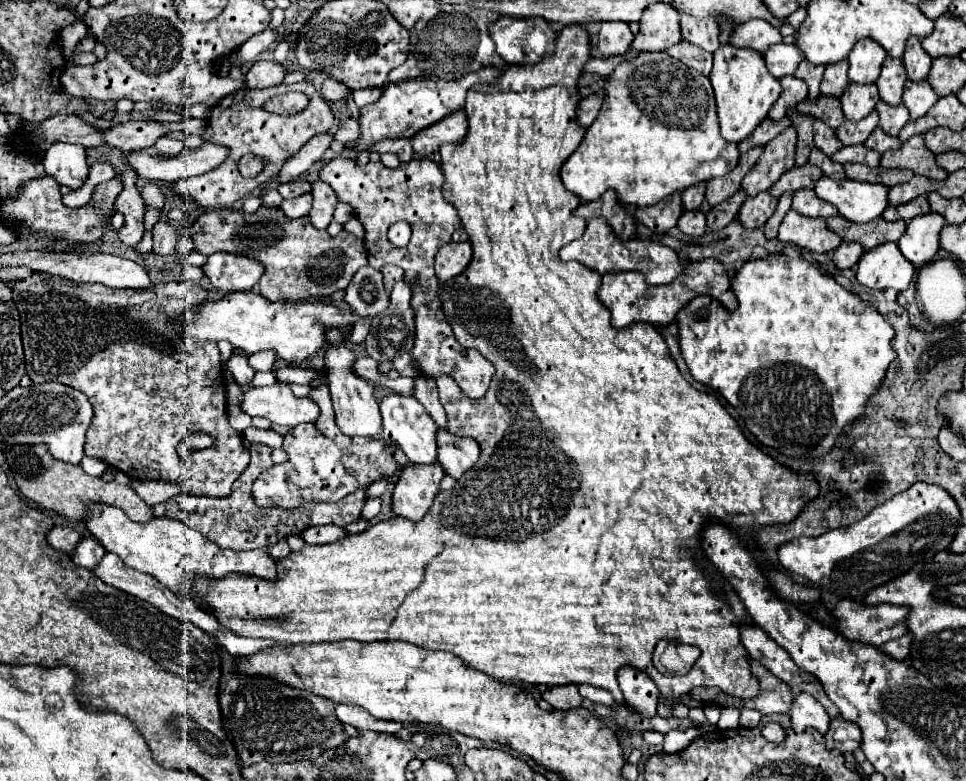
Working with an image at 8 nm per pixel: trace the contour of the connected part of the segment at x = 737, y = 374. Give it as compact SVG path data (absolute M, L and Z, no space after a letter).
M769 254L769 256L759 258L759 260L749 260L741 266L741 270L737 270L731 284L733 284L733 292L739 300L739 306L733 312L723 310L719 300L715 300L711 296L695 296L695 300L691 300L687 306L683 306L681 312L677 314L679 346L681 346L683 358L689 366L689 372L693 374L695 380L699 380L699 382L711 386L713 390L717 390L719 394L723 394L725 400L739 410L747 428L751 430L751 434L761 444L773 446L773 448L777 448L783 454L793 456L793 458L819 458L819 456L827 454L831 450L831 446L835 444L835 438L843 432L845 424L863 416L863 412L865 412L863 408L865 408L867 400L881 386L885 372L887 372L887 366L897 358L897 354L893 352L893 348L889 344L893 338L893 328L885 322L885 318L879 314L879 310L875 306L861 300L853 292L845 290L841 284L835 282L833 276L821 274L819 266L805 260L805 258L793 258L791 260L791 258L783 258L781 254Z

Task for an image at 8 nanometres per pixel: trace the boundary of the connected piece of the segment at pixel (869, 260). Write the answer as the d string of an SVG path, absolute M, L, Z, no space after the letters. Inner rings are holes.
M895 242L879 244L879 248L863 252L857 264L859 284L873 290L895 288L901 292L911 284L913 274L915 266L899 252Z

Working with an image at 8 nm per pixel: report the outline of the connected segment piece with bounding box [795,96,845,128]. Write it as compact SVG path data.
M819 96L819 100L809 100L807 98L807 100L799 102L795 108L803 114L811 114L811 116L823 120L831 128L837 128L845 122L845 116L841 112L841 104L833 96Z

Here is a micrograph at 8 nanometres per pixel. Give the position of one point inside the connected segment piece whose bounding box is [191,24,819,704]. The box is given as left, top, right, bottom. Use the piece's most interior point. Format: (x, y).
(572, 548)

